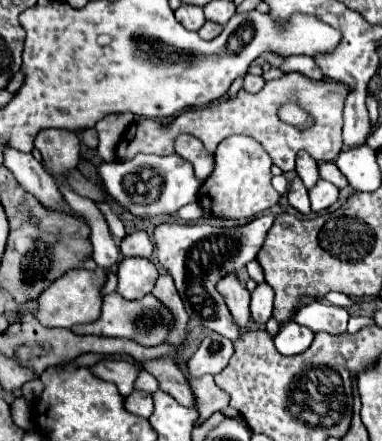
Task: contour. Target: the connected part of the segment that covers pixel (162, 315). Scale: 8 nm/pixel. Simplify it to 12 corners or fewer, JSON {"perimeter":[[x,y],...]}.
{"perimeter":[[104,297],[102,315],[76,335],[124,337],[144,347],[166,341],[172,313],[142,297]]}

